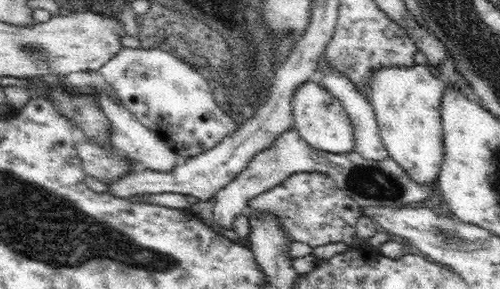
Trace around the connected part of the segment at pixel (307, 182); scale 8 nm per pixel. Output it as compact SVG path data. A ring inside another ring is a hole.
M291 173L279 185L253 199L255 209L270 209L282 222L282 229L292 241L307 243L312 248L327 243L345 242L349 247L361 245L355 225L362 216L360 205L350 198L329 176L319 173Z

